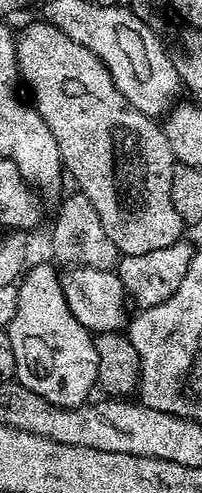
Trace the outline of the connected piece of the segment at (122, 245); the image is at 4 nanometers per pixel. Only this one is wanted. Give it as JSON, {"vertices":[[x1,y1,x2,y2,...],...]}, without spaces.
{"vertices":[[44,21,29,23,22,29,21,35,19,31,16,41,17,68,21,70,20,82,24,86,25,83,29,86,29,91,33,94,33,99,31,98,32,106,37,108,39,117,43,117,43,121,47,121,47,129,51,129,51,133,59,145,61,161,68,178,70,175,77,182,76,190,85,195,87,201,91,201,91,205,95,205,95,213,99,213,99,221,103,221,103,230,107,233,107,237,111,237,111,241,115,241,118,252,121,255,152,253,155,249,167,249,167,245,178,242,182,238,183,224,179,213,175,213,175,209,171,205,171,177,173,176,175,160,171,153,171,145,167,145,167,137,164,130,159,126,158,120,139,113,139,109,135,109,130,105,127,97,123,97,123,93,119,93,111,73,103,65,103,61,98,55,91,53,91,49,79,45,79,41,71,41,71,37,67,37,67,33,55,29,51,24]]}

